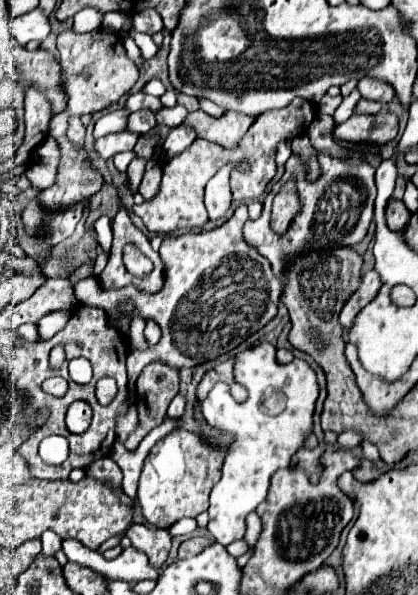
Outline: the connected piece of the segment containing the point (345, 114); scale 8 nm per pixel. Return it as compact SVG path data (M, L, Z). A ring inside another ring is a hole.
M354 89L348 97L344 97L344 101L338 105L338 109L334 111L334 121L336 123L340 123L340 121L344 121L344 119L348 119L350 115L352 115L352 109L354 109L354 105L356 105L356 101L360 99L360 93Z

